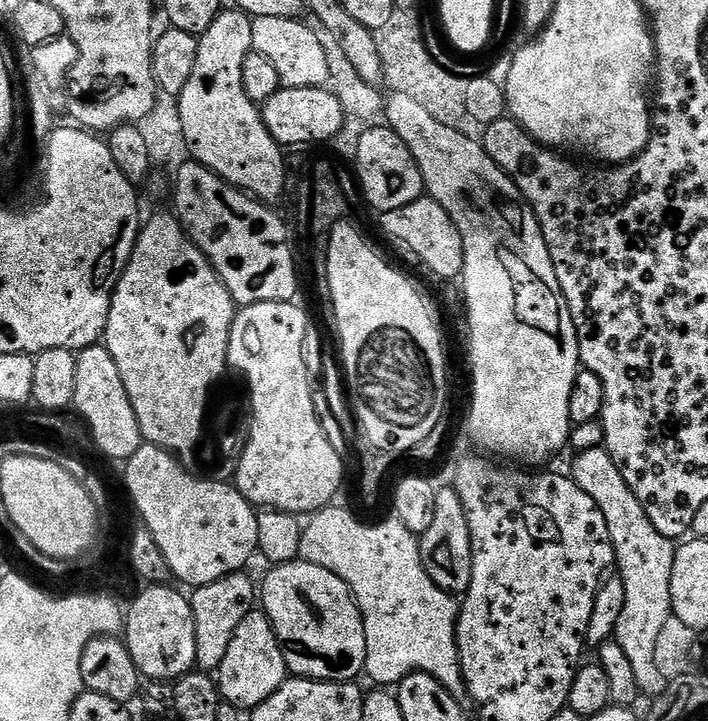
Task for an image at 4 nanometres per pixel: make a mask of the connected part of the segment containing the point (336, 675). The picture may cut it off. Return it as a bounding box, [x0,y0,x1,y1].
[262,559,366,684]

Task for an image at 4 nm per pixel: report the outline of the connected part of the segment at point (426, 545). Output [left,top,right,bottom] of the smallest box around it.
[419,487,472,594]

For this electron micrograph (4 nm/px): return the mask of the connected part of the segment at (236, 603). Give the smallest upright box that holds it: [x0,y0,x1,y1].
[191,571,258,673]

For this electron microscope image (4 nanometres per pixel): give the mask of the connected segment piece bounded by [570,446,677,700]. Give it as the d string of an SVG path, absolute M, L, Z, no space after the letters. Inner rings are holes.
M601 446L576 452L574 458L576 461L570 469L572 481L586 490L586 494L594 498L598 510L602 510L602 518L606 518L606 526L610 530L610 538L616 551L615 567L620 581L626 586L626 607L622 610L622 618L618 618L614 638L630 661L641 693L653 700L663 694L669 685L669 681L659 673L655 651L662 626L673 616L670 578L674 574L677 545L673 537L658 534L654 522L650 522L638 498L634 498L630 486L626 486L607 448Z

